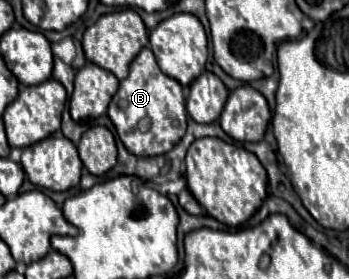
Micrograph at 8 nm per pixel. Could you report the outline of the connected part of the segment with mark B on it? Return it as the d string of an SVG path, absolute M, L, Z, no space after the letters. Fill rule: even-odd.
M141 49L129 67L129 75L121 81L119 91L109 103L109 119L115 125L115 131L121 143L133 155L165 155L175 143L185 135L187 129L187 109L181 85L165 75L151 49ZM147 121L147 123L145 123Z

